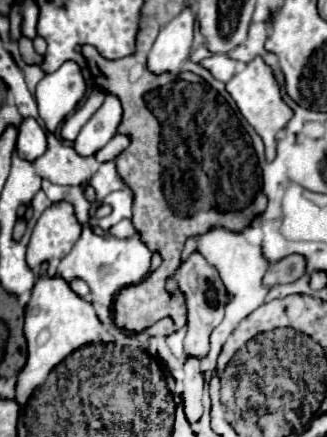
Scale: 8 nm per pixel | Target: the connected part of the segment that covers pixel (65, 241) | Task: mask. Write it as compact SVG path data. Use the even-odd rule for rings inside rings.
M69 202L51 204L33 228L31 242L27 246L27 264L37 270L41 262L65 258L79 236L81 226L75 218L73 206Z

